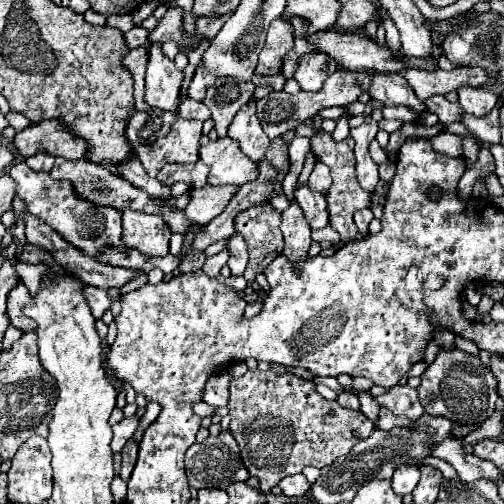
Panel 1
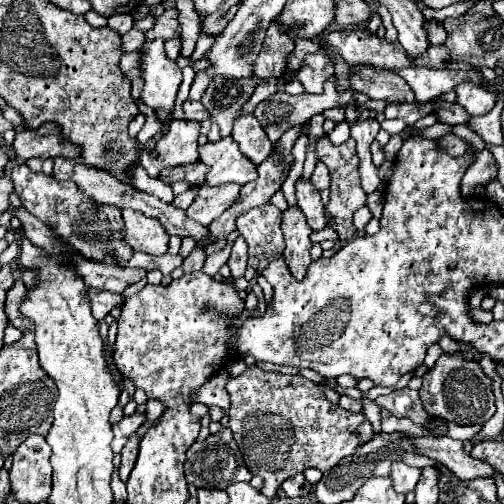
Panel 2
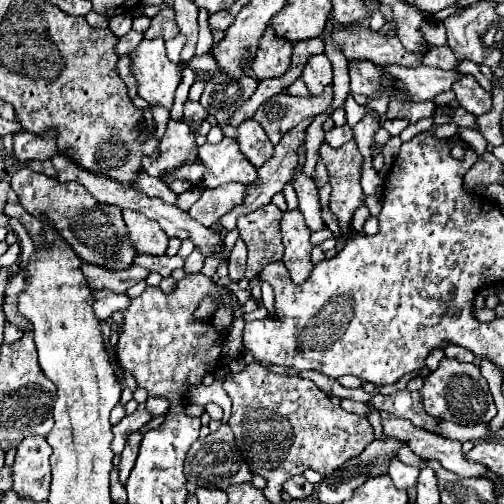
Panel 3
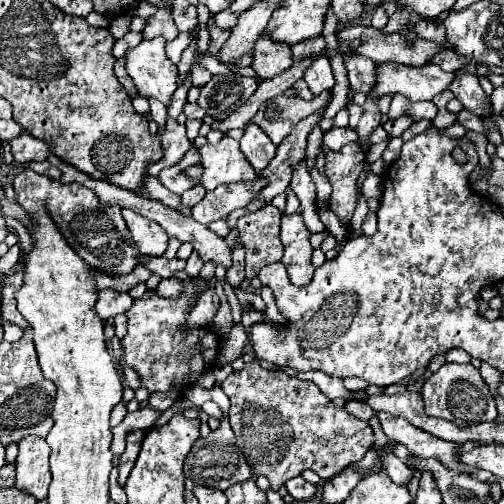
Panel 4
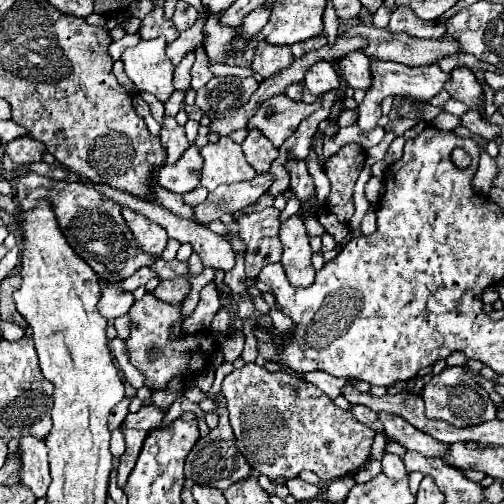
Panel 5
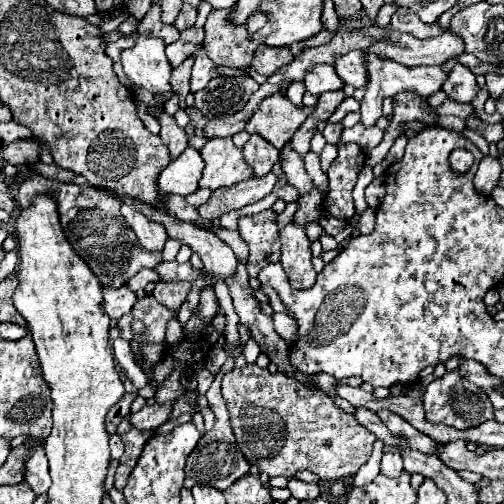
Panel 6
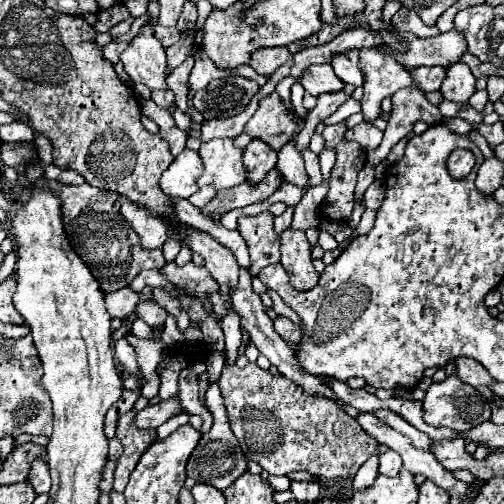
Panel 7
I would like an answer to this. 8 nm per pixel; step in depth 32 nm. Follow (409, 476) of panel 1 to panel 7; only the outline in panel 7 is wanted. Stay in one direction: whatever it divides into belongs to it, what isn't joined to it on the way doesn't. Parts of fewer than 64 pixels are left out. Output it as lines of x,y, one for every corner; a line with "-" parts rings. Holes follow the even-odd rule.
388,450
388,452
384,452
380,456
380,468
378,468
380,474
384,474
384,476
396,476
400,472
400,468
402,468
402,460
400,460
398,452

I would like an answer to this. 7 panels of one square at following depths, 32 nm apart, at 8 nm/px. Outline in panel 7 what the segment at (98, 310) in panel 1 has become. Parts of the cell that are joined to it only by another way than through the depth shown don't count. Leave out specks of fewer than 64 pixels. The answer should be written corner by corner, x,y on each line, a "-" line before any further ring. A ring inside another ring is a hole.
120,288
116,292
110,292
106,294
106,310
112,318
128,318
136,312
136,306
138,306
140,298
136,292
132,292
132,288

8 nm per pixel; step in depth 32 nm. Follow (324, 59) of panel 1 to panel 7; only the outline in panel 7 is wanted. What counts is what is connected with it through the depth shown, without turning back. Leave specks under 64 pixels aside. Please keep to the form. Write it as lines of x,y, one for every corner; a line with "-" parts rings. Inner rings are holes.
320,64
320,66
308,66
300,80
298,80
306,92
310,92
312,96
320,96
324,92
338,92
344,90
344,82
340,78
336,78
336,74
332,72
330,64

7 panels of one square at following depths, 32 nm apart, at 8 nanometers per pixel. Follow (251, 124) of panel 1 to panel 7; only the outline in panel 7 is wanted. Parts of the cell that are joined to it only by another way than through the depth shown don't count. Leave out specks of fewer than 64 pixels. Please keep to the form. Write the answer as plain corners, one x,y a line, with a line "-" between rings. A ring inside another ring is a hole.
252,140
248,148
244,150
244,168
246,168
246,182
250,186
256,186
264,180
268,170
276,166
276,152
268,148
268,144
260,144
260,140

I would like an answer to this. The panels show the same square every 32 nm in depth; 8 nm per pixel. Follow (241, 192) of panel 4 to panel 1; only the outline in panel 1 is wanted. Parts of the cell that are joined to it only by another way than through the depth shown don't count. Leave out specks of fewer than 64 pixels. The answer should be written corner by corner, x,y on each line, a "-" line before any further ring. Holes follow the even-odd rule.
206,184
200,190
192,190
192,200
188,208
184,210
184,214
192,222
206,226
212,218
224,212
224,208
228,206
228,202
234,198
236,192
238,192
238,186
234,184
230,186
208,186

